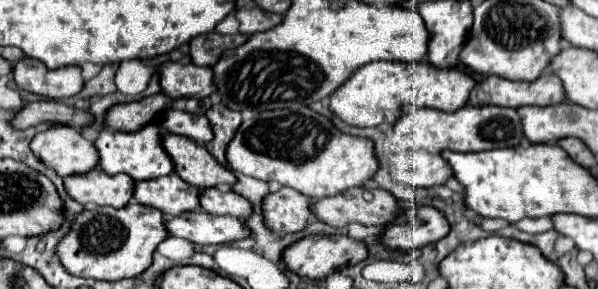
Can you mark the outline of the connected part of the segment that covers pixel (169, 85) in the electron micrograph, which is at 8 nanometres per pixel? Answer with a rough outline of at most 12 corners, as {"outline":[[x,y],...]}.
{"outline":[[160,66],[162,92],[172,100],[216,92],[210,68]]}

